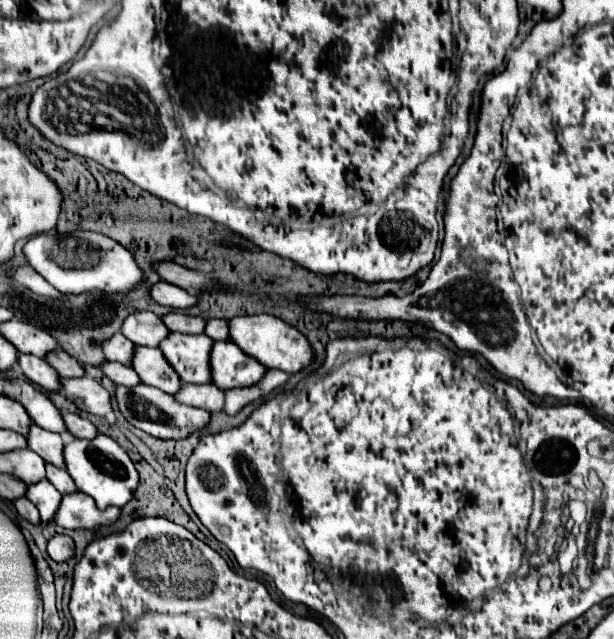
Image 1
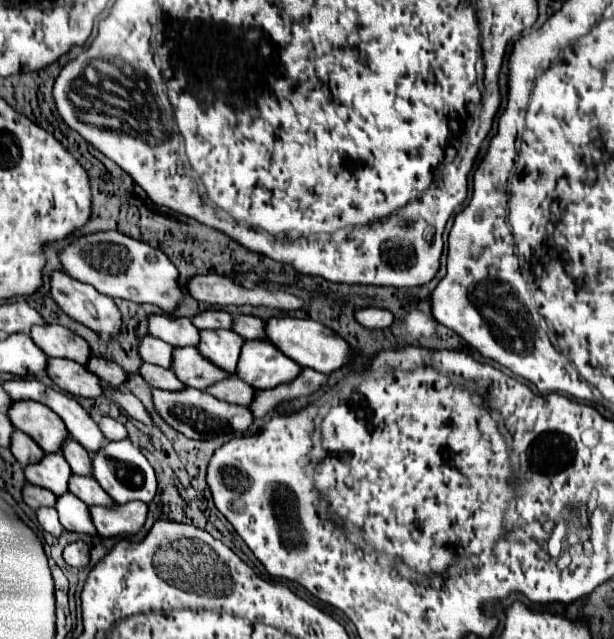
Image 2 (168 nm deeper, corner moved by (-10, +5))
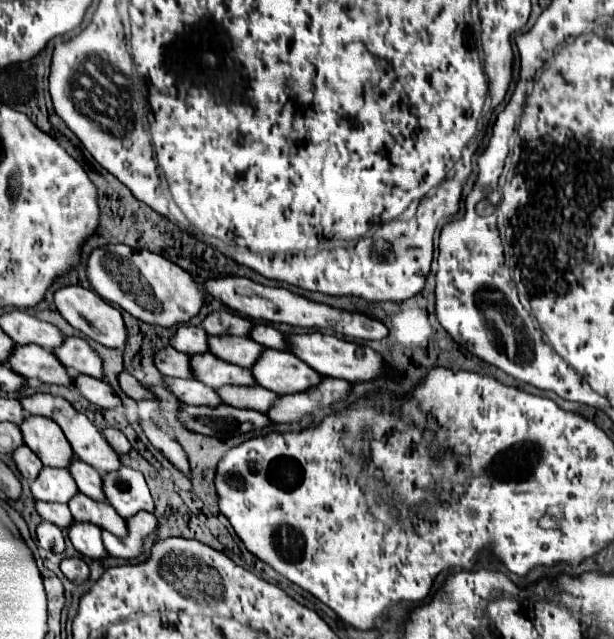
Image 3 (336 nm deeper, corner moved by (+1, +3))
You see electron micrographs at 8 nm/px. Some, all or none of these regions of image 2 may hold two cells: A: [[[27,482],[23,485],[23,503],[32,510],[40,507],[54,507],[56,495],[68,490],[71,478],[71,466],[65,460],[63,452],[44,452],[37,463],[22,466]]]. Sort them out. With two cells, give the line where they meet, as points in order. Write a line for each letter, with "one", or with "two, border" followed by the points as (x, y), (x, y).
A: two, border (27, 482), (42, 486), (50, 490), (55, 496)

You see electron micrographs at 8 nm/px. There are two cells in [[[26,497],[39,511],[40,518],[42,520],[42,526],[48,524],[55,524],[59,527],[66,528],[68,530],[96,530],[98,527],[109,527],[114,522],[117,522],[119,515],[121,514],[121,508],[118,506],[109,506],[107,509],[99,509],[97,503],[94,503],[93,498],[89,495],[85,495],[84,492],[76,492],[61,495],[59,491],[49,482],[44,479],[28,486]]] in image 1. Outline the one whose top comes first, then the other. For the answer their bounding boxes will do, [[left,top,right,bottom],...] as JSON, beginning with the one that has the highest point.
[[26,480,62,526],[54,491,121,530]]

